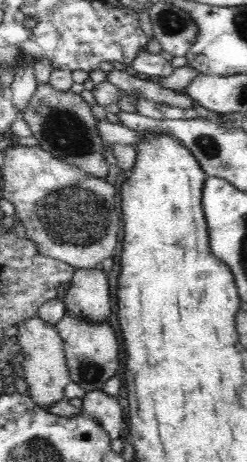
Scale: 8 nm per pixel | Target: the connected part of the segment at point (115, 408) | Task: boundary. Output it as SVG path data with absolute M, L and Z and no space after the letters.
M91 390L82 398L82 412L88 413L108 432L111 440L122 438L125 428L122 406L115 396L102 390Z

